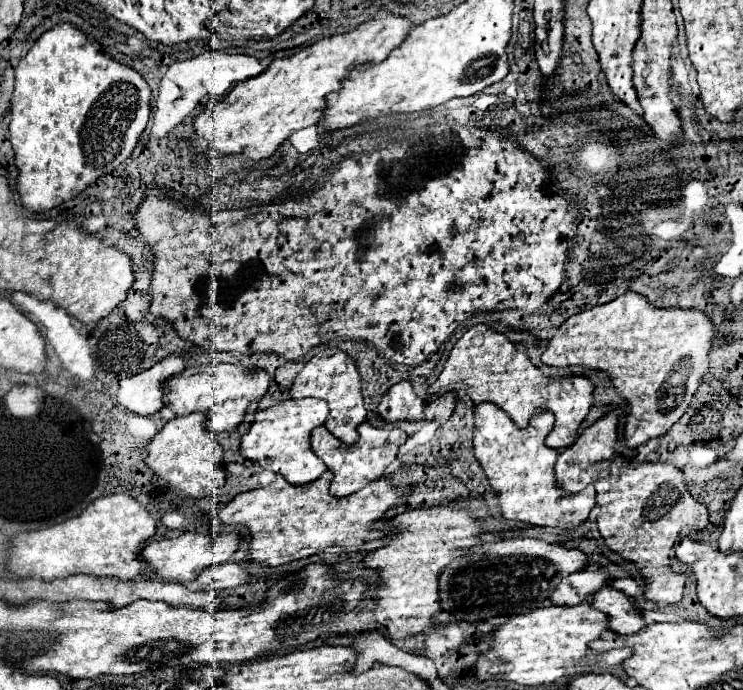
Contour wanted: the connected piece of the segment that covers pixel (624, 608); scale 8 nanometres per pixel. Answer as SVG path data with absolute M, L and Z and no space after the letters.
M604 587L592 599L592 605L610 617L610 629L620 635L630 635L646 627L642 611L630 601L630 597L614 587Z

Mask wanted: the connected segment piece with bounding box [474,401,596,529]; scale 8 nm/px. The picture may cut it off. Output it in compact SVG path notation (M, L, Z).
M486 401L474 405L474 455L480 461L492 489L500 495L500 511L506 519L530 525L552 525L560 529L578 527L588 519L596 503L596 489L588 485L580 493L566 495L554 481L558 449L546 447L544 439L554 425L550 411L534 411L528 427L520 429L498 405Z

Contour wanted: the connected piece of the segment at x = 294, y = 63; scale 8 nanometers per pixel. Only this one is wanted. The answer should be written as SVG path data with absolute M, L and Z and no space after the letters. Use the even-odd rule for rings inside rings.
M378 11L370 21L348 33L324 37L302 47L292 57L274 59L264 73L238 83L224 99L210 101L206 111L194 119L196 133L208 141L210 161L224 153L242 153L250 159L270 157L292 131L320 121L322 107L326 107L324 95L338 91L340 81L352 67L384 61L406 39L410 29L412 21L408 17Z

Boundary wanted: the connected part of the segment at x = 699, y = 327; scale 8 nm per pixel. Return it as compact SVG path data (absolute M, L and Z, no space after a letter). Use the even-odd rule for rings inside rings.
M628 291L610 303L594 305L568 317L560 325L558 333L550 339L548 349L542 353L542 361L556 367L584 365L610 373L614 387L630 403L630 411L626 417L626 443L628 447L640 447L650 437L666 433L686 411L690 399L700 387L700 379L708 371L708 353L712 349L714 333L716 325L704 311L656 309L644 295Z

